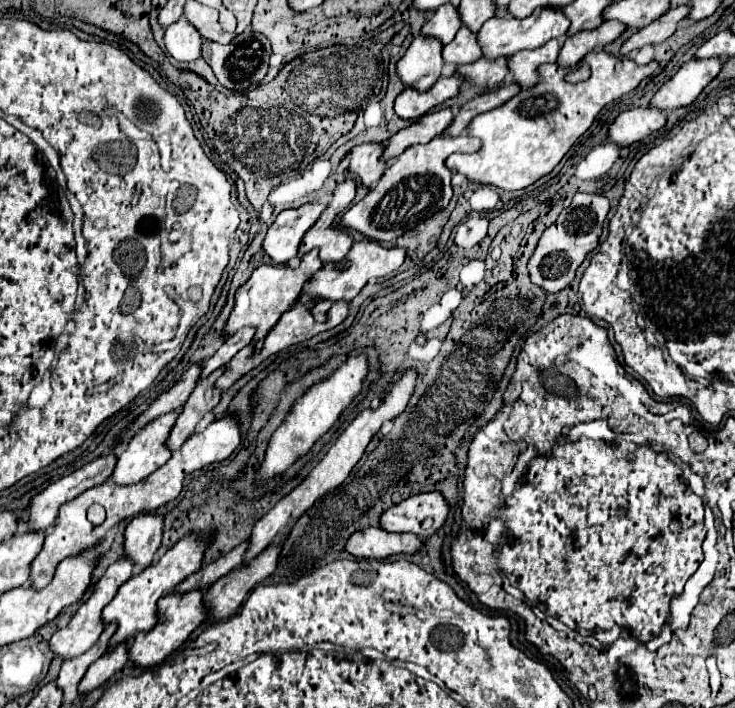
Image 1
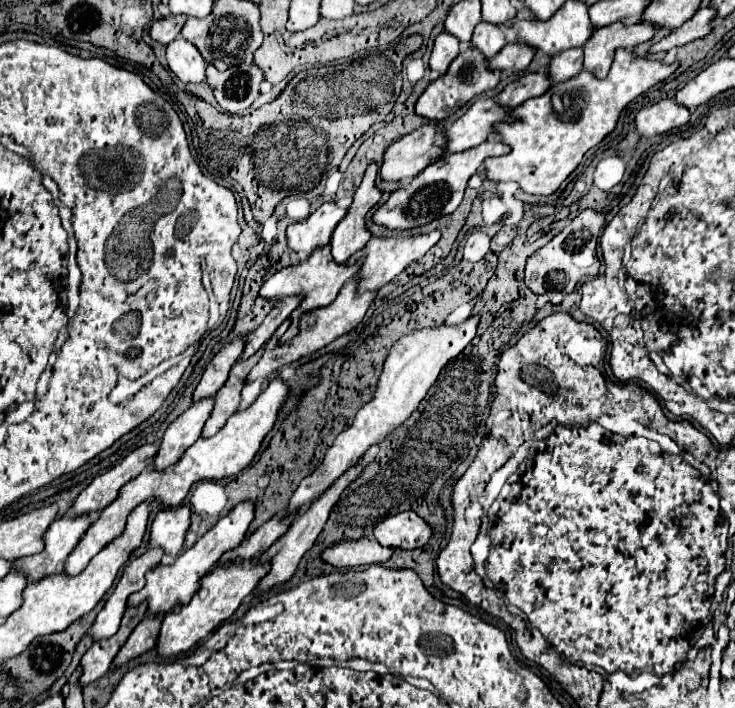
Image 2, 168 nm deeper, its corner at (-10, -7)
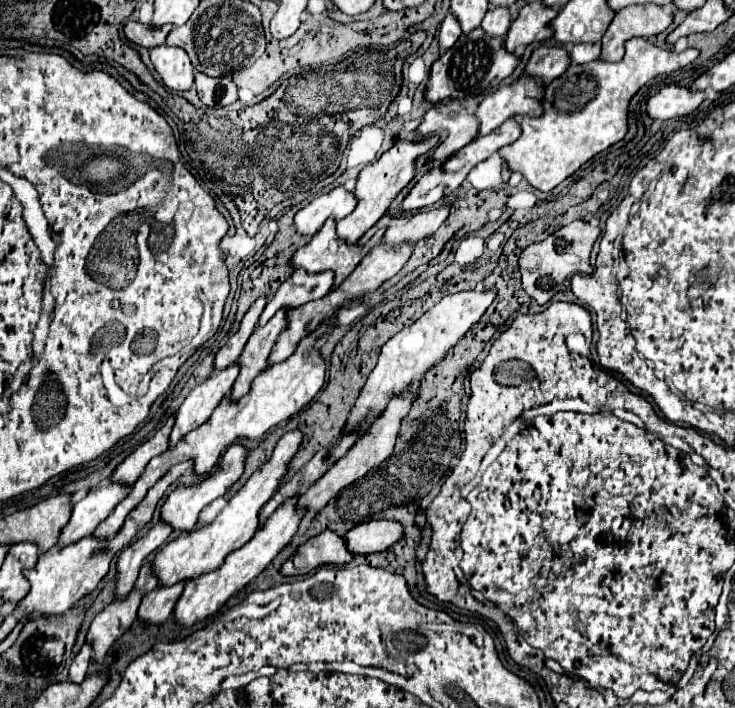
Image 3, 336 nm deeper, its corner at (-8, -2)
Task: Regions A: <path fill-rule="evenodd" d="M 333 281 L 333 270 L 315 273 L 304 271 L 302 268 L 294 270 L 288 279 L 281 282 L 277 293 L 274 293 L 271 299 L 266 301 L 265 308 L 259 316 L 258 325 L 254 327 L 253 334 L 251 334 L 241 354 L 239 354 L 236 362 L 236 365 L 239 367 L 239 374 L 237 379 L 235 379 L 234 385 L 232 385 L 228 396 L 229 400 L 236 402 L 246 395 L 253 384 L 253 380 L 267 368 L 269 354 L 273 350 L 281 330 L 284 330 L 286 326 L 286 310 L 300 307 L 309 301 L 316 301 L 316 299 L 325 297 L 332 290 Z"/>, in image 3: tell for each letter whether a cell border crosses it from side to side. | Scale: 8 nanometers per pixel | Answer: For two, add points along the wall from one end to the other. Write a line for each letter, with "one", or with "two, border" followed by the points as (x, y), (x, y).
A: two, border (286, 309), (282, 307), (266, 323), (258, 325)

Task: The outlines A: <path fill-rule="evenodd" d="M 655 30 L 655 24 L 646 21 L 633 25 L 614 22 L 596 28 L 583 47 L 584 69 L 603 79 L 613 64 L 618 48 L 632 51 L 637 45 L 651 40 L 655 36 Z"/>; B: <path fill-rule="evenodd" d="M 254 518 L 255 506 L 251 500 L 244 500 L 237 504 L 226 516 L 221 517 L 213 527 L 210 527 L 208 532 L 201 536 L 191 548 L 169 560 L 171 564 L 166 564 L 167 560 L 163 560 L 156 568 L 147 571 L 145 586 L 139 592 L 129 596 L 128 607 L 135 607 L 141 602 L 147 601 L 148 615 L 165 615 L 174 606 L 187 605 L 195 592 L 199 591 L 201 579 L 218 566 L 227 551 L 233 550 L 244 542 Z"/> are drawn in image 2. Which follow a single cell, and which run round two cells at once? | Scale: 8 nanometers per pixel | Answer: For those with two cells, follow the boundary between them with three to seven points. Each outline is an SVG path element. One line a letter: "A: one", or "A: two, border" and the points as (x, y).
A: one
B: one

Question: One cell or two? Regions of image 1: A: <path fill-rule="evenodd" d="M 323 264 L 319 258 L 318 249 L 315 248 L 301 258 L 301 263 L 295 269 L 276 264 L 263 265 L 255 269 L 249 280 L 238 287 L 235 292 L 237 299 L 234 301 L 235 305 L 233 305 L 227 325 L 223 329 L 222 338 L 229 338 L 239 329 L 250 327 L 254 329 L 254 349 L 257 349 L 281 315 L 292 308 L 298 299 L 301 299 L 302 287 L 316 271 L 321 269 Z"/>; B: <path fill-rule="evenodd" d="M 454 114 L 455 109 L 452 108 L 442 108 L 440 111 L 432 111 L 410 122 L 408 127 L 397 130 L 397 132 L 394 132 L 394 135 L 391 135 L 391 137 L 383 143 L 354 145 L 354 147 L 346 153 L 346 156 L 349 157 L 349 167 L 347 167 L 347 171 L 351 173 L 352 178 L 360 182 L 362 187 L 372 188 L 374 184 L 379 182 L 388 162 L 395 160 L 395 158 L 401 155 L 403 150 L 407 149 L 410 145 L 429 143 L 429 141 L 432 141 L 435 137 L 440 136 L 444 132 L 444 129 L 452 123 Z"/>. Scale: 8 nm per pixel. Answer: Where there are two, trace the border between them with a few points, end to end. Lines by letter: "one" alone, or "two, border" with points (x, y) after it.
A: one
B: two, border (383, 143), (379, 159), (386, 163)

